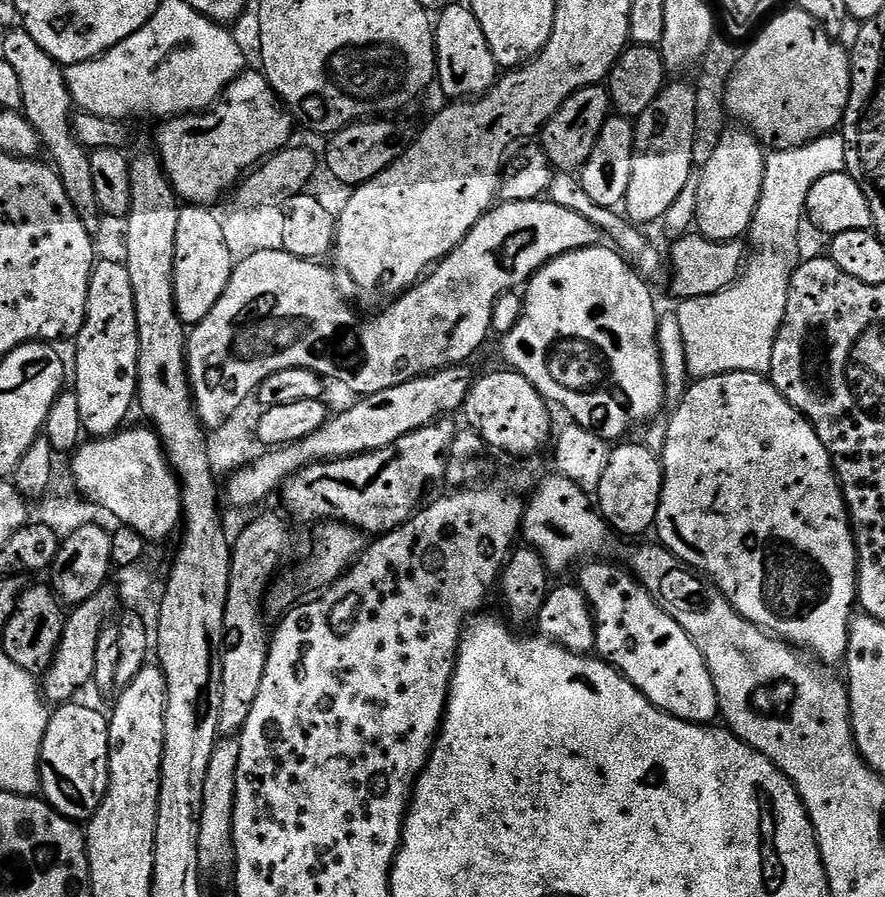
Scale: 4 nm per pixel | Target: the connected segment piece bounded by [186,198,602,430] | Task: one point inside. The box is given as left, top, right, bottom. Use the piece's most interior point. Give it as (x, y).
(277, 312)

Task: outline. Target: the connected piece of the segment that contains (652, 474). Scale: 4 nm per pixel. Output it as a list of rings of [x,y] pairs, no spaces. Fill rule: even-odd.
[[[620,442],[608,453],[601,481],[594,493],[594,504],[613,533],[640,536],[656,523],[660,495],[664,485],[664,465],[661,457],[647,443]]]

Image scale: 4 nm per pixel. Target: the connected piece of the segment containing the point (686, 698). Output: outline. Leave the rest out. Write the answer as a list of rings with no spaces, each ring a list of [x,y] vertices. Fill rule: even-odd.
[[[604,562],[585,563],[579,569],[581,572],[578,579],[578,586],[586,594],[588,605],[592,607],[592,616],[596,620],[595,651],[599,659],[617,668],[660,711],[691,724],[711,725],[715,721],[712,719],[717,719],[720,699],[716,697],[710,670],[696,641],[690,638],[690,634],[686,634],[686,630],[682,630],[682,626],[678,626],[678,622],[674,622],[674,618],[670,618],[670,614],[660,609],[656,599],[640,585],[631,571],[624,569],[623,572],[612,564],[600,563]]]

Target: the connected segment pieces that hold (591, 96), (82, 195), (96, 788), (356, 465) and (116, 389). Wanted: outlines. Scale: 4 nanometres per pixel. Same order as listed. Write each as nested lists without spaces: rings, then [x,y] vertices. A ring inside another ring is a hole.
[[[593,86],[578,90],[559,108],[554,118],[546,122],[544,131],[538,137],[538,143],[546,150],[546,158],[550,158],[557,173],[579,173],[590,158],[598,142],[598,134],[602,134],[602,126],[612,111],[612,97],[609,96],[607,87]]]
[[[17,26],[2,37],[4,52],[2,59],[14,66],[15,73],[19,77],[19,85],[22,88],[22,114],[34,126],[34,130],[40,135],[40,141],[48,152],[51,167],[55,168],[60,176],[62,186],[66,190],[66,198],[74,206],[78,218],[86,226],[86,230],[95,234],[99,228],[102,217],[98,206],[98,194],[94,194],[94,173],[90,171],[90,152],[83,148],[76,140],[72,132],[72,118],[74,105],[72,95],[66,86],[64,68],[30,34],[23,26]]]
[[[69,702],[49,715],[40,747],[40,792],[55,812],[73,822],[87,822],[108,789],[108,721],[96,708]]]
[[[455,419],[433,420],[380,451],[304,467],[281,484],[282,500],[304,524],[329,520],[346,523],[370,536],[392,532],[417,511],[428,484],[439,476],[441,479],[458,431],[452,420]]]
[[[100,260],[92,269],[90,290],[86,298],[86,318],[76,344],[76,385],[80,427],[89,437],[113,436],[125,427],[124,419],[134,408],[136,399],[136,367],[138,366],[138,318],[134,310],[134,286],[130,286],[128,265]]]

